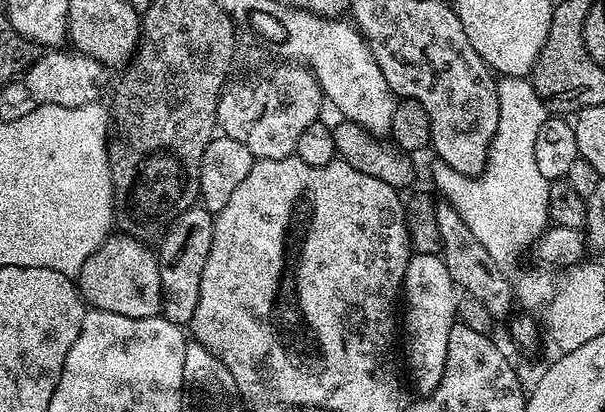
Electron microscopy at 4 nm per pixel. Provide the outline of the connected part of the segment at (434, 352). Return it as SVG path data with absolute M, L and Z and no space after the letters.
M418 252L410 255L403 285L403 332L405 328L405 356L409 359L409 372L421 396L430 396L439 378L443 378L447 338L451 338L451 330L458 323L458 291L441 255Z

